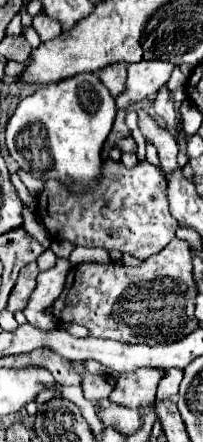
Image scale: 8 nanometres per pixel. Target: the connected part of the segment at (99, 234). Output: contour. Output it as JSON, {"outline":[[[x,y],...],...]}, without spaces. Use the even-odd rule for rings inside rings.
{"outline":[[[106,158],[104,162],[104,186],[96,190],[96,194],[88,194],[88,198],[76,198],[64,190],[58,182],[46,182],[44,192],[38,196],[38,218],[44,222],[46,230],[52,238],[68,240],[76,246],[86,248],[104,248],[122,254],[130,254],[138,260],[144,260],[156,252],[160,252],[174,236],[178,222],[172,218],[168,208],[168,194],[166,194],[166,178],[162,172],[150,162],[138,162],[134,168],[126,168],[120,160]]]}

